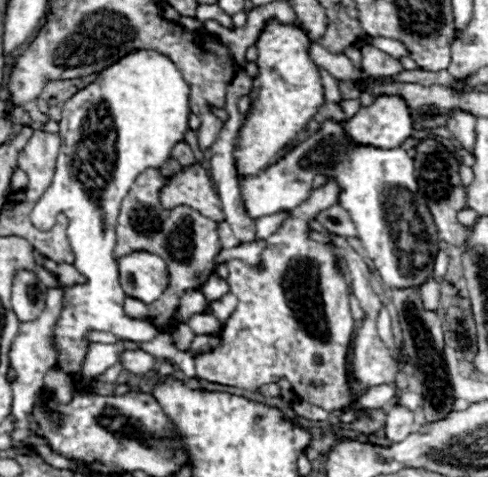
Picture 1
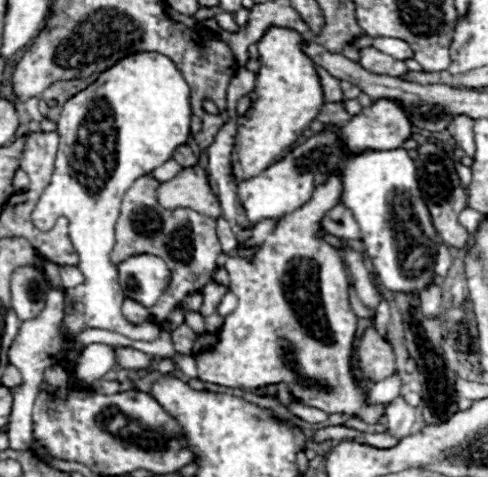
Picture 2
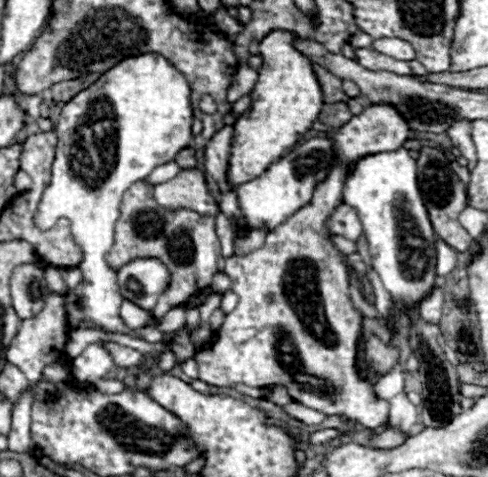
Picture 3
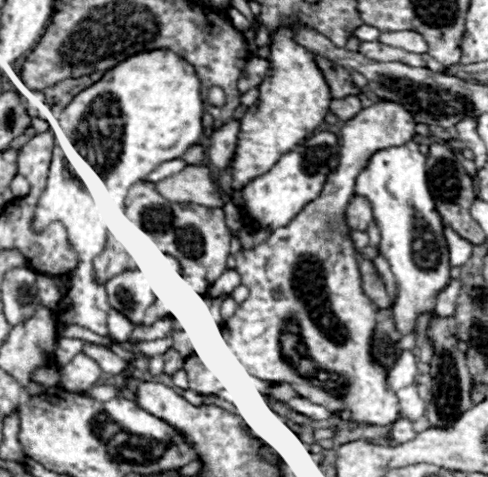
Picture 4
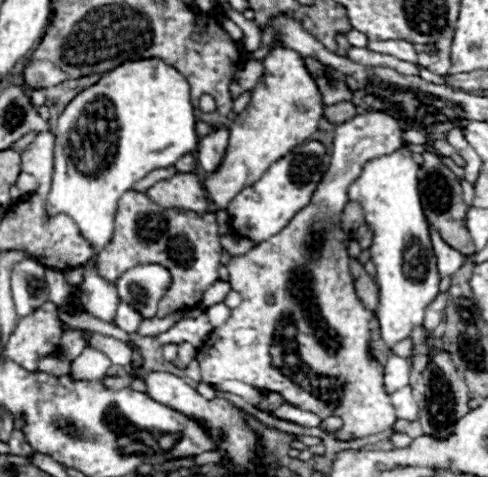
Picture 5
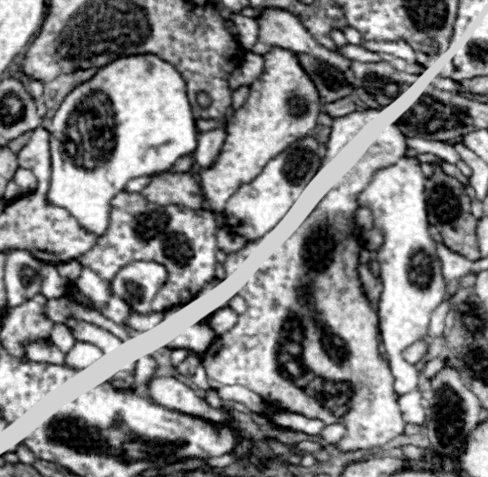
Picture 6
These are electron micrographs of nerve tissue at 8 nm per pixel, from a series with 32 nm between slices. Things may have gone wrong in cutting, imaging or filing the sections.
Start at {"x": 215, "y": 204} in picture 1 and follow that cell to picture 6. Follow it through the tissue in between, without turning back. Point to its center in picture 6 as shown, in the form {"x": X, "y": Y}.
{"x": 167, "y": 190}

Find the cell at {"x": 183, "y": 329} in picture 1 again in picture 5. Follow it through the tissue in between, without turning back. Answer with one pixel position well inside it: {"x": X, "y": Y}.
{"x": 188, "y": 354}

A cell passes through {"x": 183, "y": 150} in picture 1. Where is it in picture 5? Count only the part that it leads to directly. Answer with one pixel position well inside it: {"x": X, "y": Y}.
{"x": 186, "y": 165}

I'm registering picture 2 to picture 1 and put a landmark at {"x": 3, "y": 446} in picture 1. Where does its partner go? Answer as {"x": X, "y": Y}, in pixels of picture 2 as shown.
{"x": 3, "y": 446}

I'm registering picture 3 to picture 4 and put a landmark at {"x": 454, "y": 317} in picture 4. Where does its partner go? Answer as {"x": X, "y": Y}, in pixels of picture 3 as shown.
{"x": 441, "y": 327}

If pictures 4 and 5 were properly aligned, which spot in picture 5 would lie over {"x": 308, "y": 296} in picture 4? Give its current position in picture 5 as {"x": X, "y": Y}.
{"x": 301, "y": 301}

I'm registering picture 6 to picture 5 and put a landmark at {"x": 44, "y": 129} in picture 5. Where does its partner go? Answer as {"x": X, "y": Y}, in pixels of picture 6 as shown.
{"x": 40, "y": 125}

